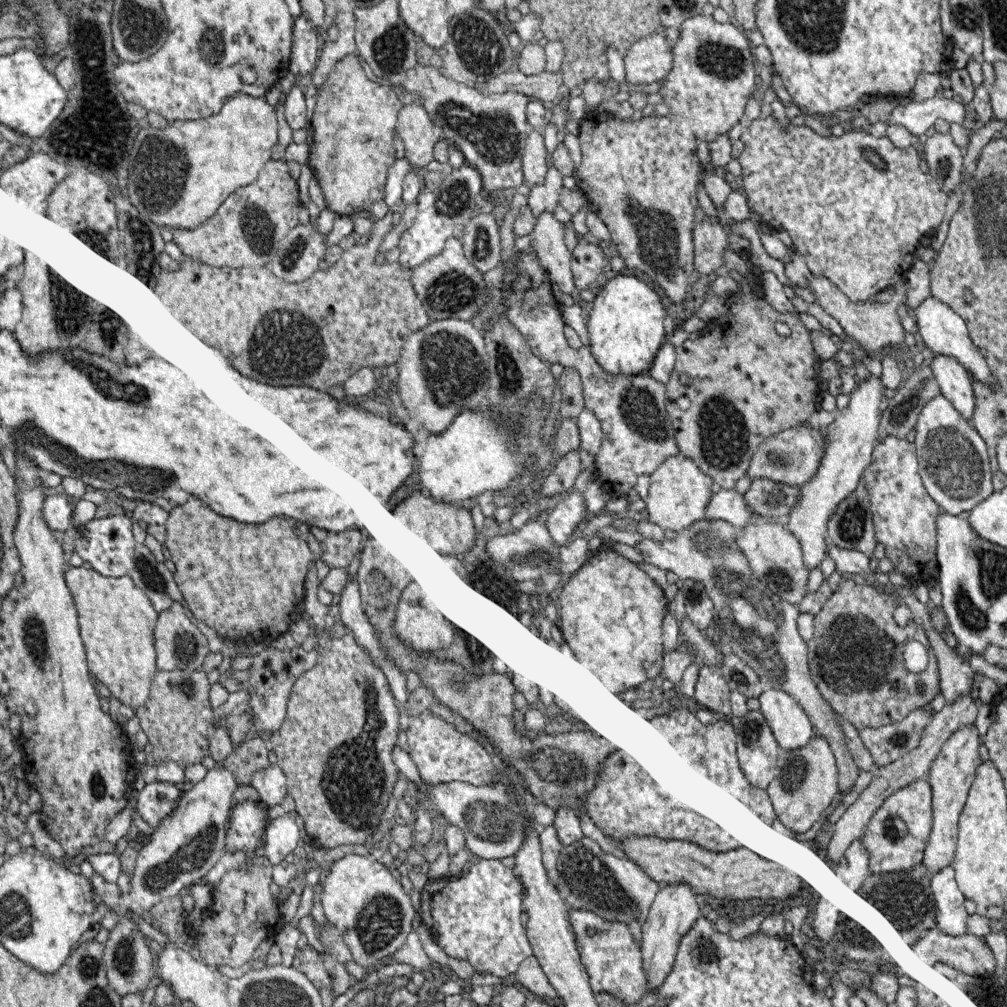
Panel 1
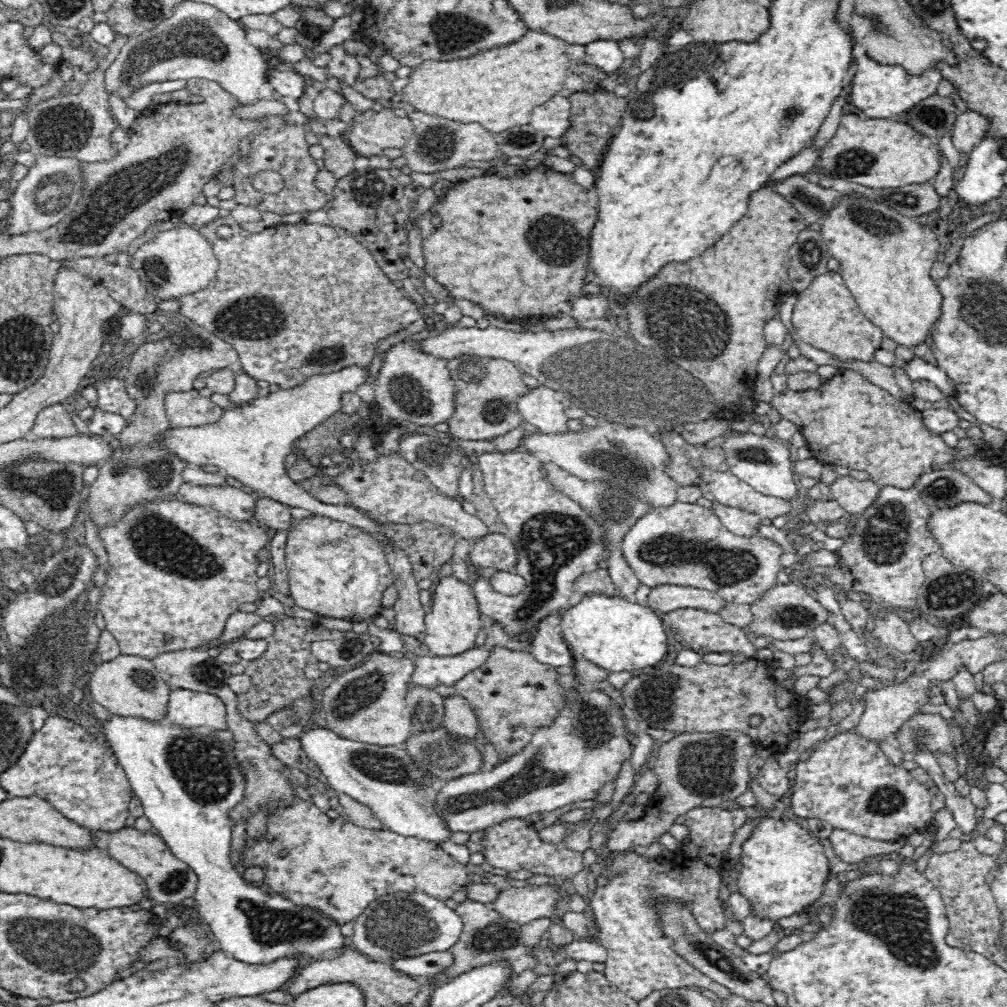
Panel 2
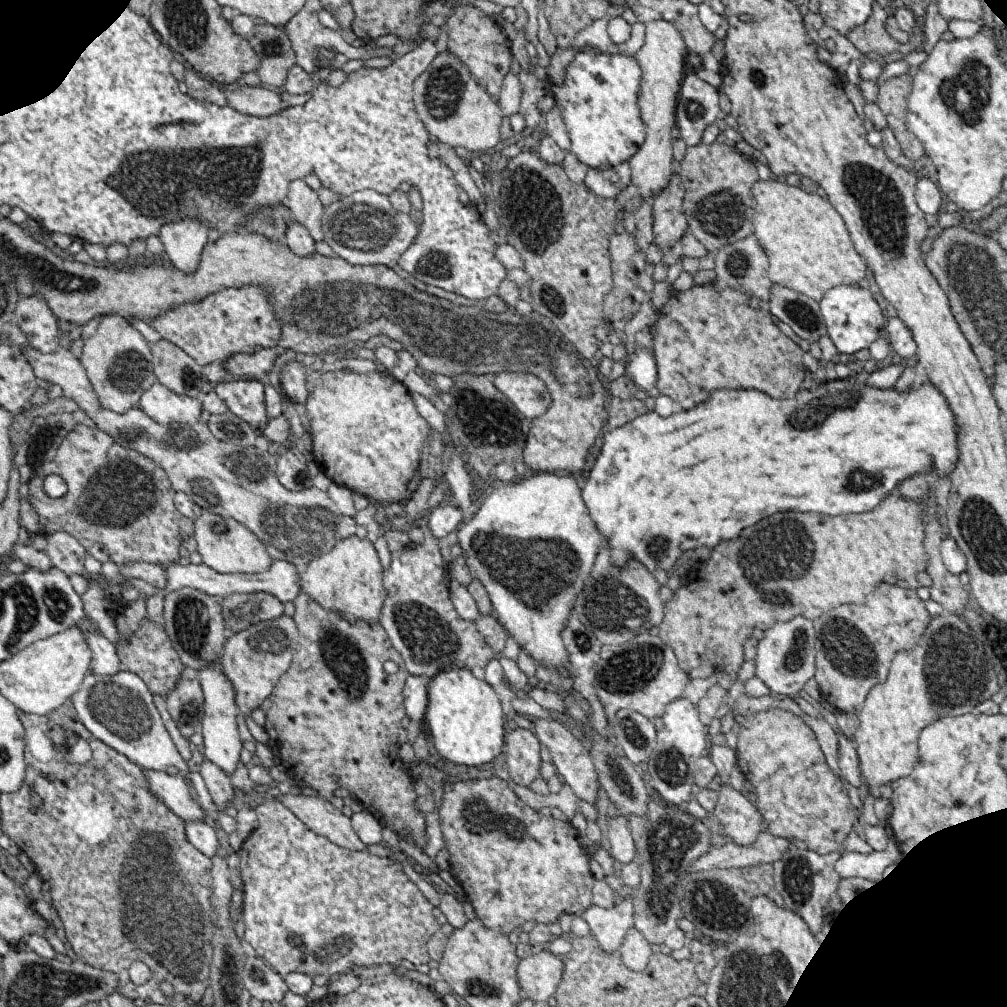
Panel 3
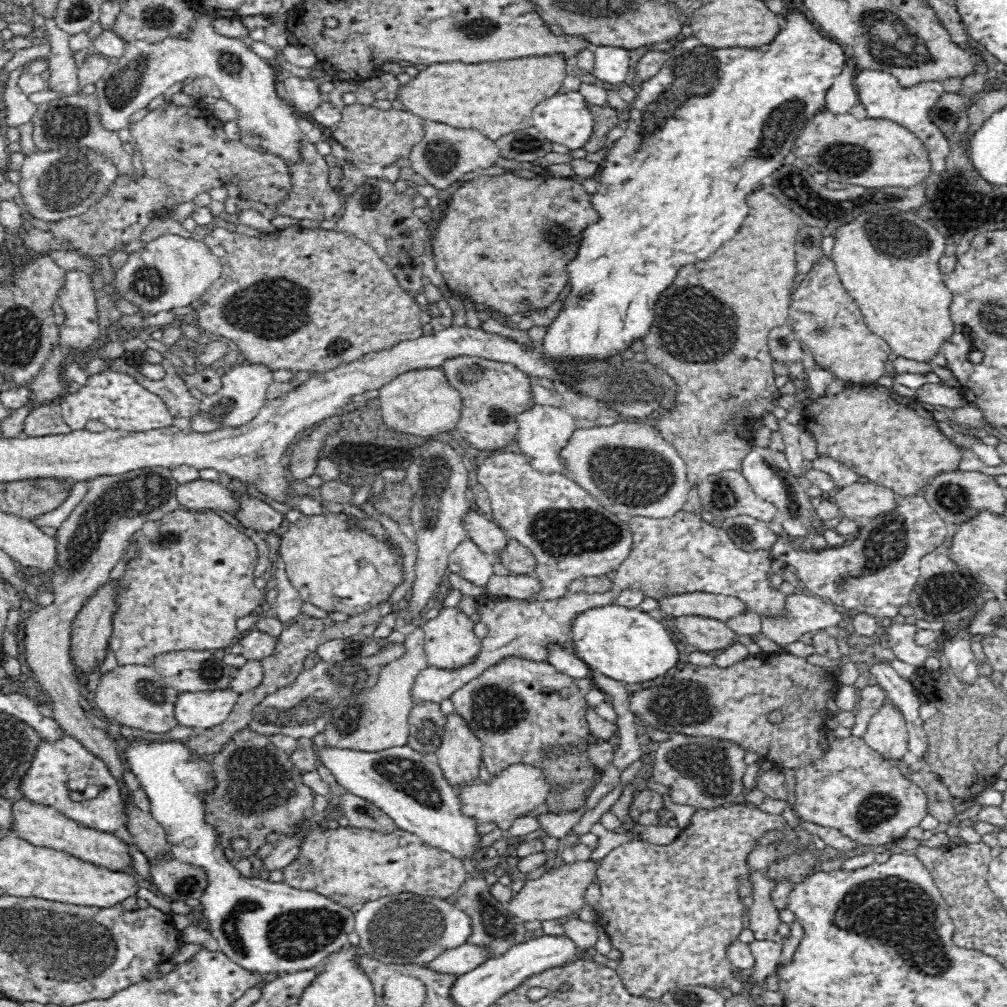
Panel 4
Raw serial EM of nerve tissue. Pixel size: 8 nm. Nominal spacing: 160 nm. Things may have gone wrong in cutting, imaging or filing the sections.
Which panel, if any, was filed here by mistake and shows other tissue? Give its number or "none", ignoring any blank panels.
none

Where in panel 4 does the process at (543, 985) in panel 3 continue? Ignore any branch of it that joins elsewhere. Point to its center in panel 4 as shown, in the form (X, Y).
(887, 733)

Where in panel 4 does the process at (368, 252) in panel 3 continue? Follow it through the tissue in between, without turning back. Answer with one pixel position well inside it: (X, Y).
(244, 391)

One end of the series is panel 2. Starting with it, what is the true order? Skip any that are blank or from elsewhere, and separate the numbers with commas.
2, 4, 1, 3

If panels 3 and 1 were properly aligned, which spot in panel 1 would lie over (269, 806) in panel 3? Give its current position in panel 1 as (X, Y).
(853, 305)

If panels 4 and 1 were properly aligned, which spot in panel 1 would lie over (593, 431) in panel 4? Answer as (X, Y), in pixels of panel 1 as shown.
(417, 428)

